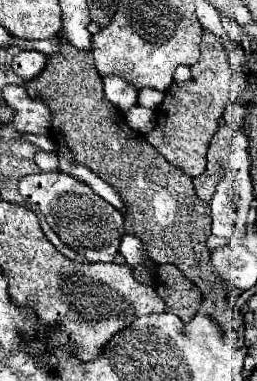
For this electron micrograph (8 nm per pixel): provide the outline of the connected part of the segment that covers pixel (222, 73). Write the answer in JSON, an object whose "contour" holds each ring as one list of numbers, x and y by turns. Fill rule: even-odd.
{"contour":[[204,34,200,42,200,58,192,66,192,78,188,82,172,84,166,90,164,102,156,110,156,126,146,134,146,140,174,166,196,178,206,168,208,144,218,128,220,116,230,100,232,70,228,68,226,50,214,34]]}

